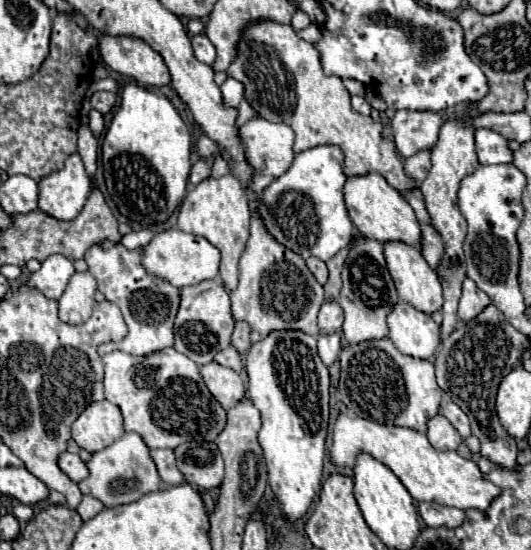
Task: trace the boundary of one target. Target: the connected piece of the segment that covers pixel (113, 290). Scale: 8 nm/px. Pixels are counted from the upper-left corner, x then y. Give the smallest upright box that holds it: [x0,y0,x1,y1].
[86,243,180,355]

